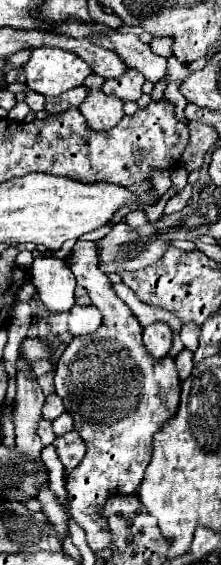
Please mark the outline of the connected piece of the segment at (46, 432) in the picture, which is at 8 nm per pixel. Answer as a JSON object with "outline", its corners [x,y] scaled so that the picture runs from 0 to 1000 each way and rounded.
{"outline":[[[199,742],[172,749],[172,770],[181,770],[181,777],[190,777],[190,791],[235,788],[235,781],[253,777],[253,770],[244,770],[244,763],[235,763],[235,749],[226,749],[226,745],[199,745]]]}

